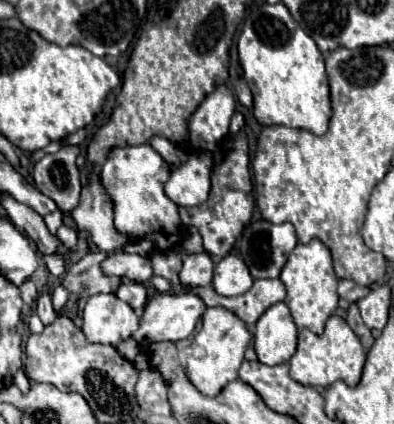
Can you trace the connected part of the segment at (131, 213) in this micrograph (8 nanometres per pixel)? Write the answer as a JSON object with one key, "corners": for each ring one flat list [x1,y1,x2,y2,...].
{"corners":[[128,145,110,151,100,179,114,201,114,225,120,233,152,241,160,251,174,249,184,235,178,217,178,207,166,197,164,183,168,181,170,165,150,145]]}

